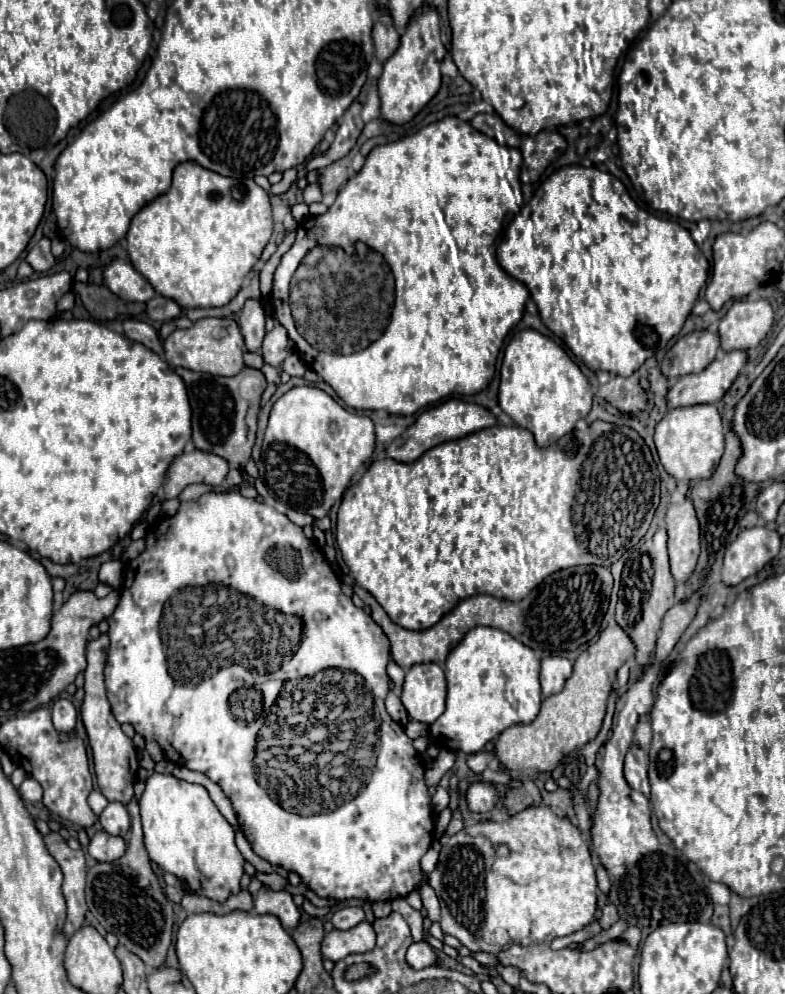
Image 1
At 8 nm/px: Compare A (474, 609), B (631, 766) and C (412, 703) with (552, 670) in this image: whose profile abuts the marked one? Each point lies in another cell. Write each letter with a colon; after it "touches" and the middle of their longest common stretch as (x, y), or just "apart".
A: touches (550, 654)
B: apart
C: apart

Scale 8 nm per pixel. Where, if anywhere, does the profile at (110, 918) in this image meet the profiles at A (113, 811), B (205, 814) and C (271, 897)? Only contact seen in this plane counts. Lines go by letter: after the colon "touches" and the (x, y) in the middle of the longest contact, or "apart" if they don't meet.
A: touches (129, 820)
B: touches (143, 833)
C: apart

